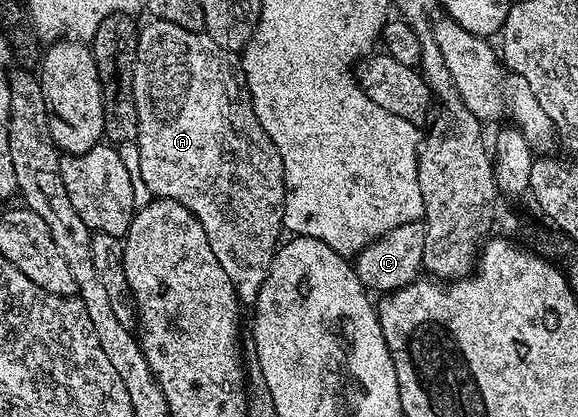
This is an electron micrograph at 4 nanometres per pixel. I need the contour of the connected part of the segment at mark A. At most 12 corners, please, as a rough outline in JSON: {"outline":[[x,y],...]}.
{"outline":[[149,19],[139,180],[183,203],[242,306],[279,248],[280,162],[230,50]]}

